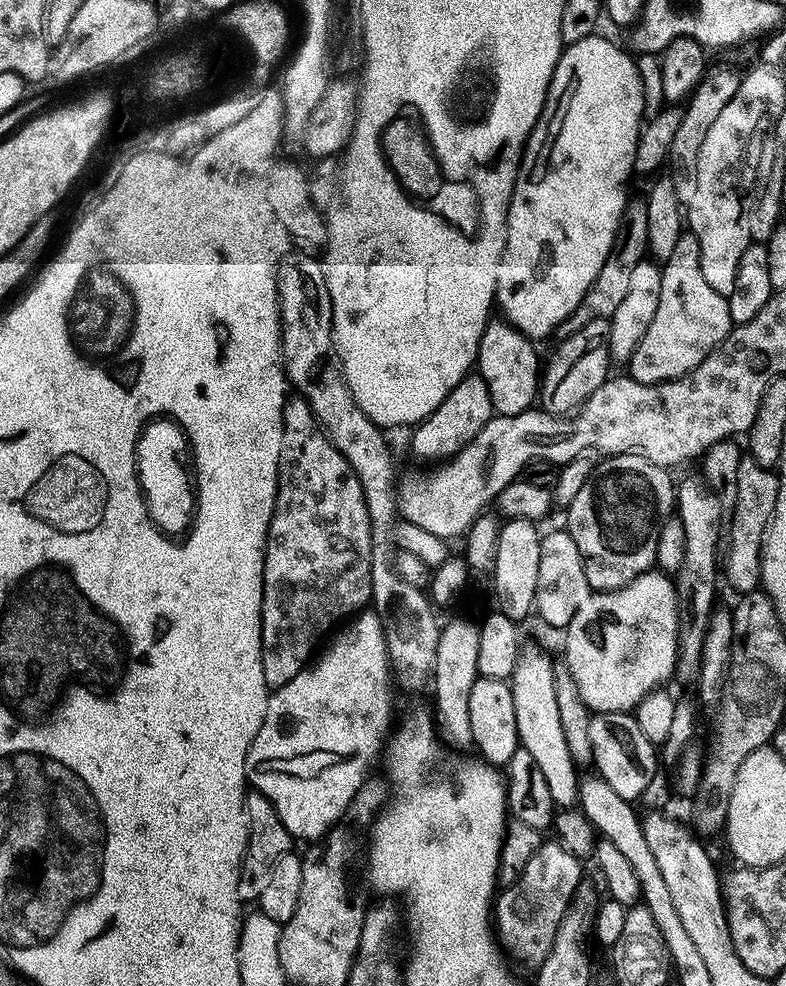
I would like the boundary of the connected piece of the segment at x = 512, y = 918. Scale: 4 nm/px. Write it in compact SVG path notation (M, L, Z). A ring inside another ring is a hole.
M558 840L543 841L531 856L530 862L526 864L517 880L506 891L499 893L494 904L494 924L500 940L507 950L518 960L530 965L530 968L539 967L550 952L554 944L554 936L557 933L561 920L571 908L574 894L582 880L582 865L574 853L566 850Z

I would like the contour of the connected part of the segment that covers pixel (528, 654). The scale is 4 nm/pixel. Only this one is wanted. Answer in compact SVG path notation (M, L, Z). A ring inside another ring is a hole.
M525 643L520 649L518 660L508 681L513 695L519 745L528 750L533 755L534 762L541 767L555 805L560 808L573 807L579 797L580 774L576 772L577 765L562 732L554 660L551 660L547 652L538 645Z

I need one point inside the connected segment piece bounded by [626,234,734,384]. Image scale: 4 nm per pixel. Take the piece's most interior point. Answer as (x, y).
(693, 320)

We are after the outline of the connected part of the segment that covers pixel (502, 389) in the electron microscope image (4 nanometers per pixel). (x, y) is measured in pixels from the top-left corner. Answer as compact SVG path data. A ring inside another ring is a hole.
M489 319L482 334L475 367L484 387L490 390L492 411L497 416L513 416L529 411L537 403L542 383L542 360L536 357L537 346L507 319ZM480 368L480 372L479 372Z

